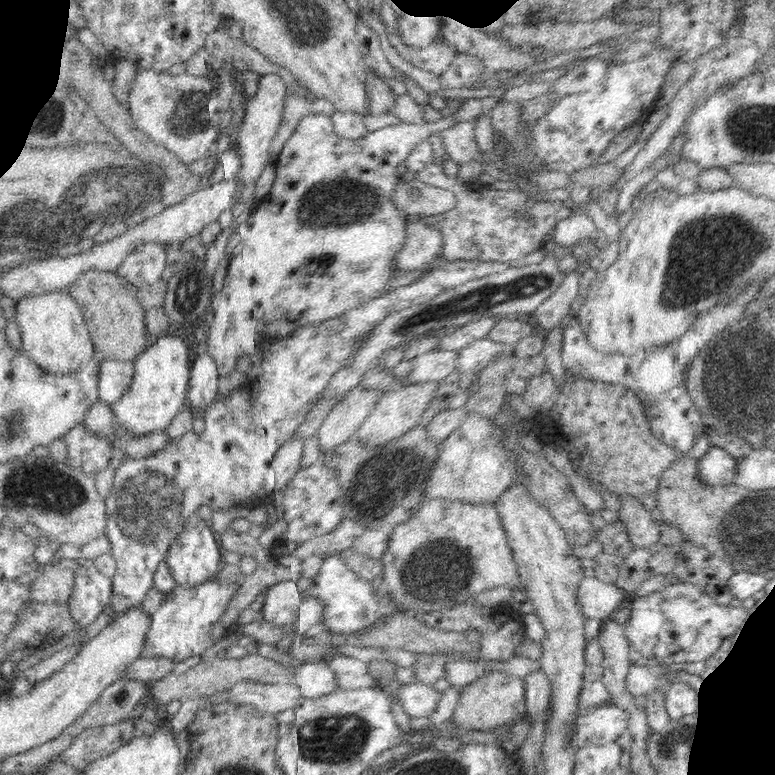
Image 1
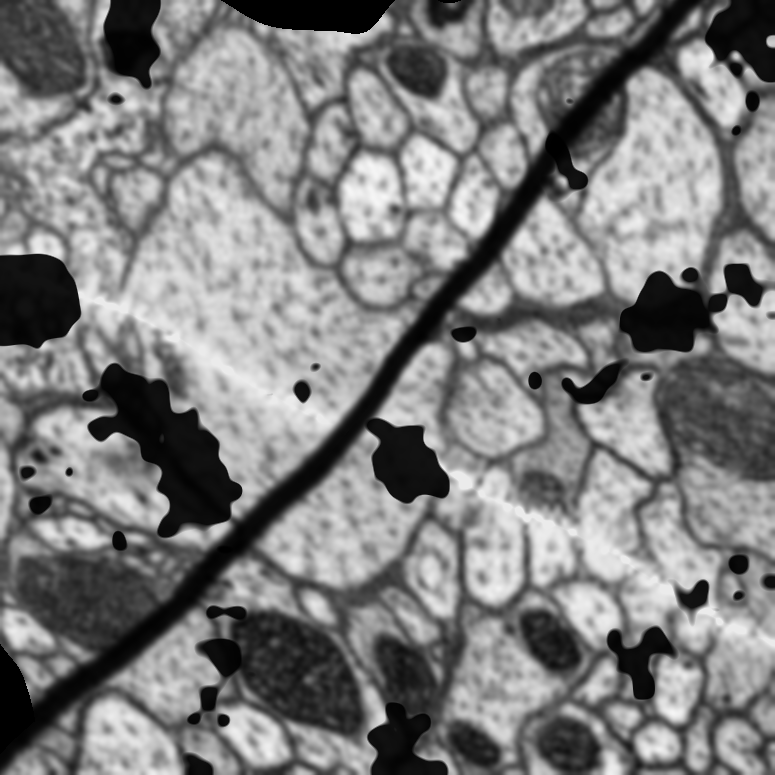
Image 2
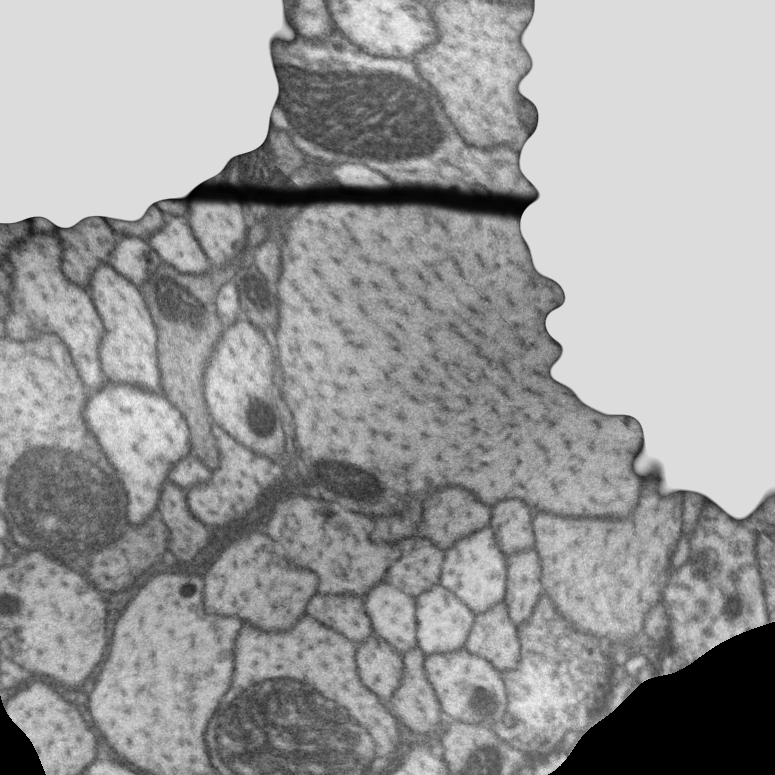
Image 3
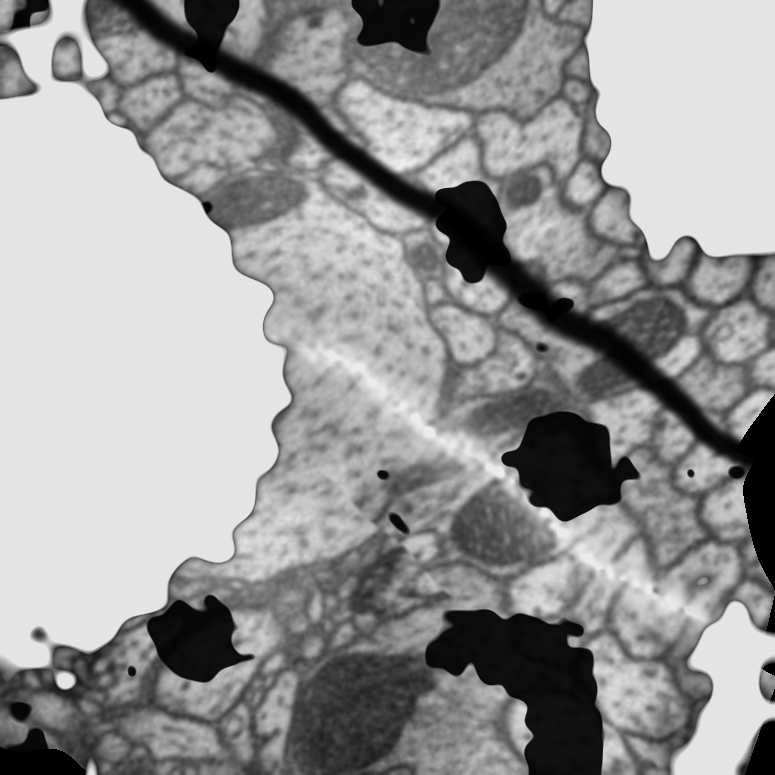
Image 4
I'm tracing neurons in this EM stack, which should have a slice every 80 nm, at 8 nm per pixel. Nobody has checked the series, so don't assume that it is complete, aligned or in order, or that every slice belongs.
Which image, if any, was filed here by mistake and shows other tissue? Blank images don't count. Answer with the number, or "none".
1

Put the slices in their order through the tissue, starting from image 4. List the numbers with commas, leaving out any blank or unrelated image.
4, 2, 3

